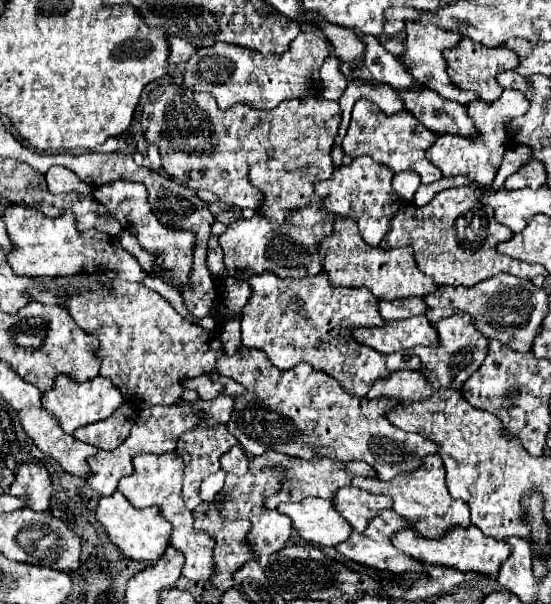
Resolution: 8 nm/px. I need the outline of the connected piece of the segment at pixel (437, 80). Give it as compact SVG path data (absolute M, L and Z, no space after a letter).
M406 23L406 45L404 45L404 53L402 57L398 57L398 61L406 67L406 71L410 71L410 75L414 75L414 79L418 79L418 83L422 83L424 87L440 93L442 97L450 99L450 101L458 101L458 103L468 103L470 99L474 99L472 93L462 93L460 89L456 89L446 73L446 61L442 61L442 49L446 47L454 47L462 35L458 33L450 33L450 31L442 31L434 25L418 25L418 23Z

